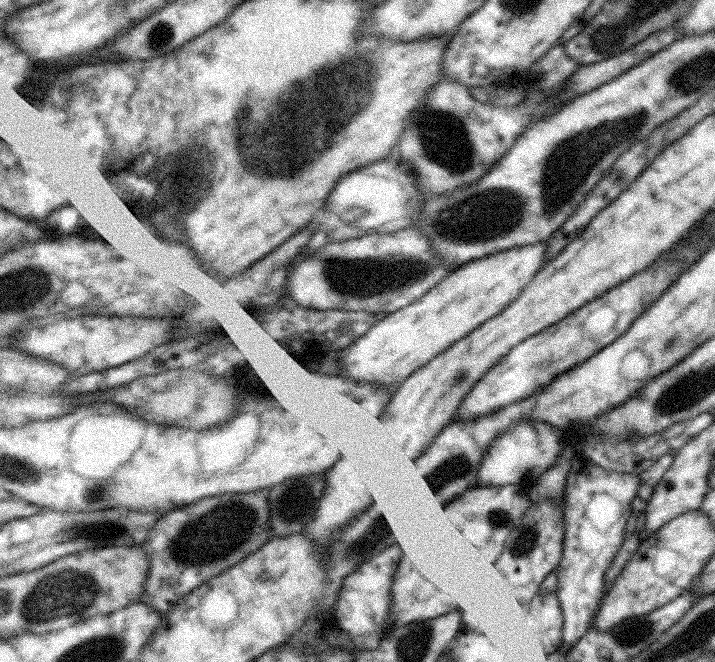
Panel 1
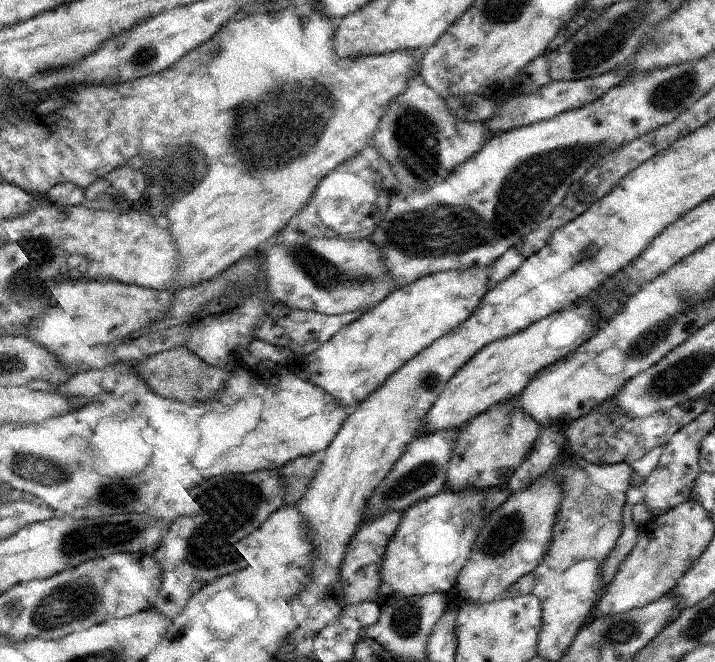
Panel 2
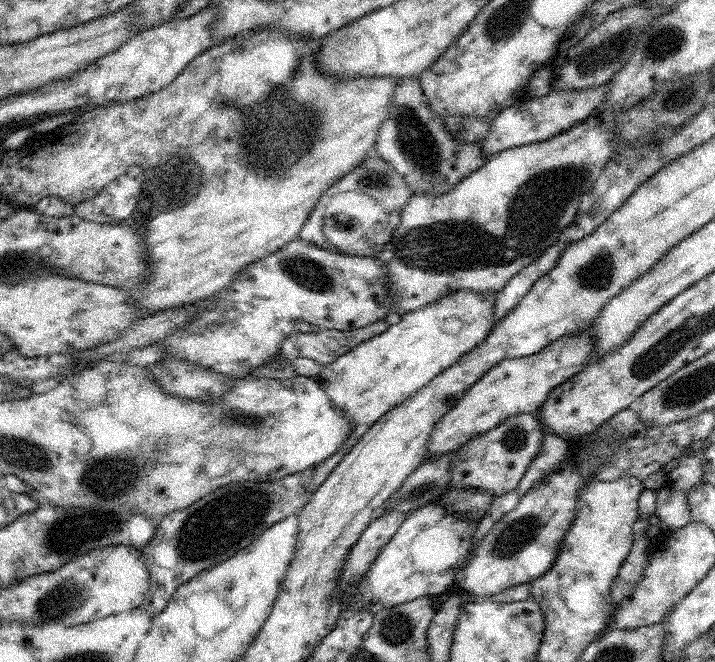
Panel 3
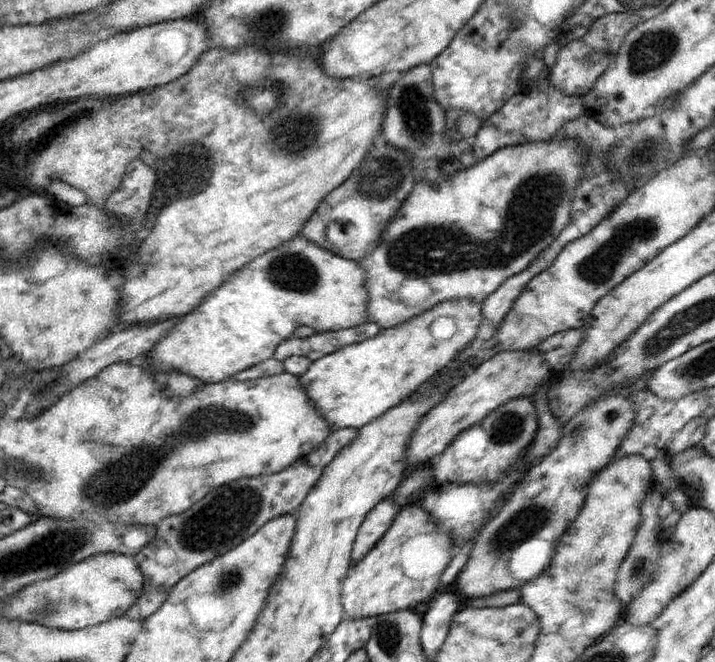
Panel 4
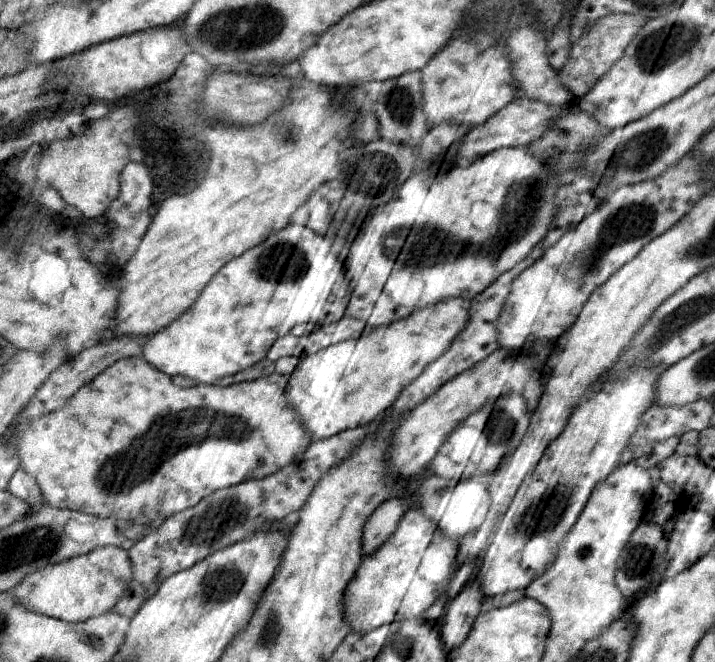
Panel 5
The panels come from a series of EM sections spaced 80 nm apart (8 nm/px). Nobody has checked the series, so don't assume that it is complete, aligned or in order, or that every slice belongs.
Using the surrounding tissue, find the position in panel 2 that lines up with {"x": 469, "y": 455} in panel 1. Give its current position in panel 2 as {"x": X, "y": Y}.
{"x": 445, "y": 457}

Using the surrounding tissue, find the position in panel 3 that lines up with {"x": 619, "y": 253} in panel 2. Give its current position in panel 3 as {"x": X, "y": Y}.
{"x": 630, "y": 275}

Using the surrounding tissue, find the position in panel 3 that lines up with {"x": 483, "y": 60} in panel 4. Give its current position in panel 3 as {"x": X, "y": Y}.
{"x": 476, "y": 73}

